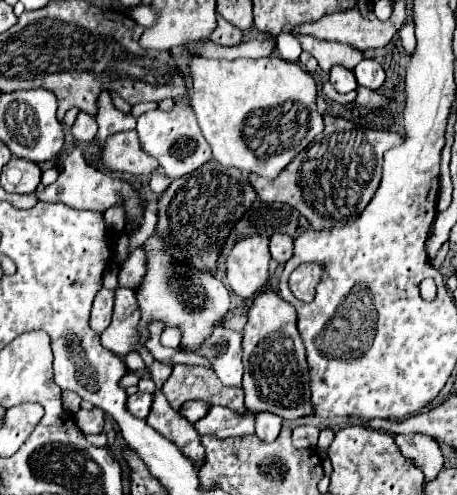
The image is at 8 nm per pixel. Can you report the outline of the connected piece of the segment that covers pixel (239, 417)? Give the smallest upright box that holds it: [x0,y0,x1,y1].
[194,406,254,438]

